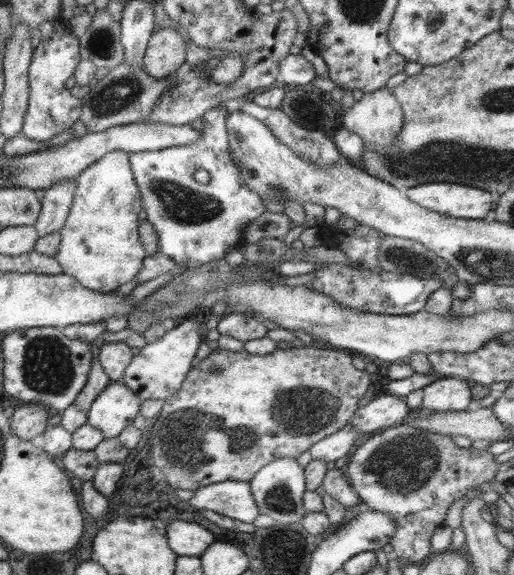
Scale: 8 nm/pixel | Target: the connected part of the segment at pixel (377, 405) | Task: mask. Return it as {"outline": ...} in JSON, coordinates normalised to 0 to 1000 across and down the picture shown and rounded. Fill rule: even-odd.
{"outline":[[[739,683],[739,689],[726,690],[712,704],[696,710],[683,725],[683,737],[700,755],[741,746],[747,743],[770,741],[774,736],[794,729],[802,717],[790,706],[784,690],[768,689],[755,683]]]}

